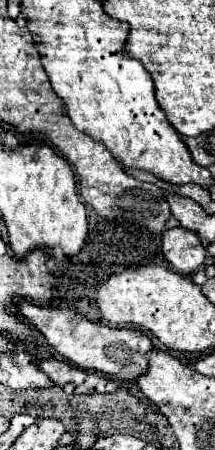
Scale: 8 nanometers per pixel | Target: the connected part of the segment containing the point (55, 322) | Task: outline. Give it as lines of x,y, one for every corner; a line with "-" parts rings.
16,300
16,306
22,316
26,316
32,324
38,326
38,330
46,336
48,344
56,348
56,352
60,352
64,358
74,362
78,368
98,370
110,378
120,380
138,380
142,372
148,372
148,354
154,350
154,346
144,332
130,328
110,328
104,324
90,322
78,314
72,316
70,310
42,308
22,300

